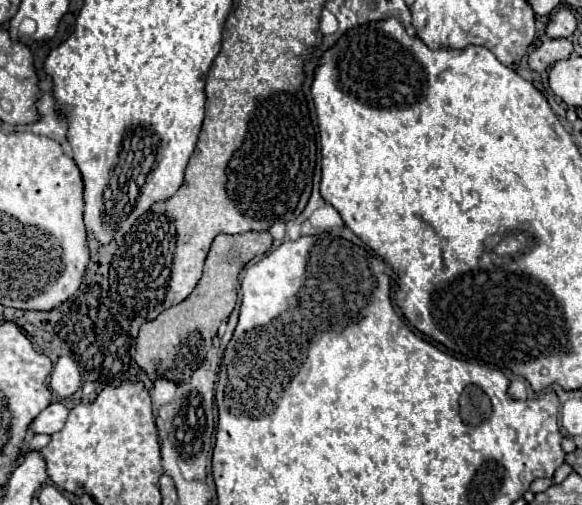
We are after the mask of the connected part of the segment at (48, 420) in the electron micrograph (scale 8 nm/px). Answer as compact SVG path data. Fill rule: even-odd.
M54 402L46 410L42 410L42 414L38 414L38 418L34 418L30 428L34 434L54 434L64 428L66 418L68 418L66 406L60 402Z

